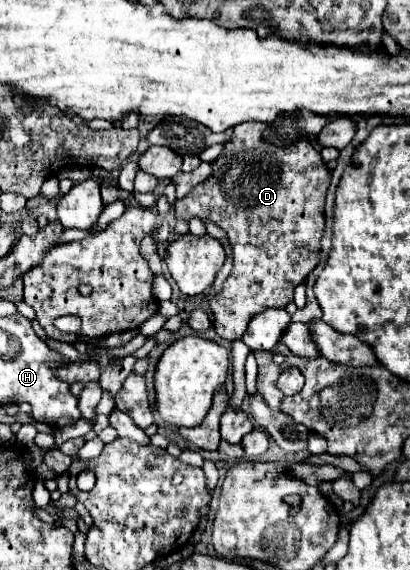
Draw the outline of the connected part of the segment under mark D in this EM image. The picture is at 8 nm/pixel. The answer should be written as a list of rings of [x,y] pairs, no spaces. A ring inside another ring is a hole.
[[[241,123],[223,153],[213,161],[213,175],[193,187],[183,199],[175,201],[177,217],[189,219],[197,215],[201,219],[215,221],[229,237],[233,249],[233,271],[223,283],[223,289],[209,291],[209,307],[215,317],[215,333],[227,341],[241,339],[247,323],[253,315],[277,307],[283,309],[293,301],[293,289],[317,267],[321,259],[321,237],[325,231],[325,193],[329,189],[331,173],[321,153],[309,143],[309,139],[297,139],[291,147],[263,143],[259,137],[259,123]]]

